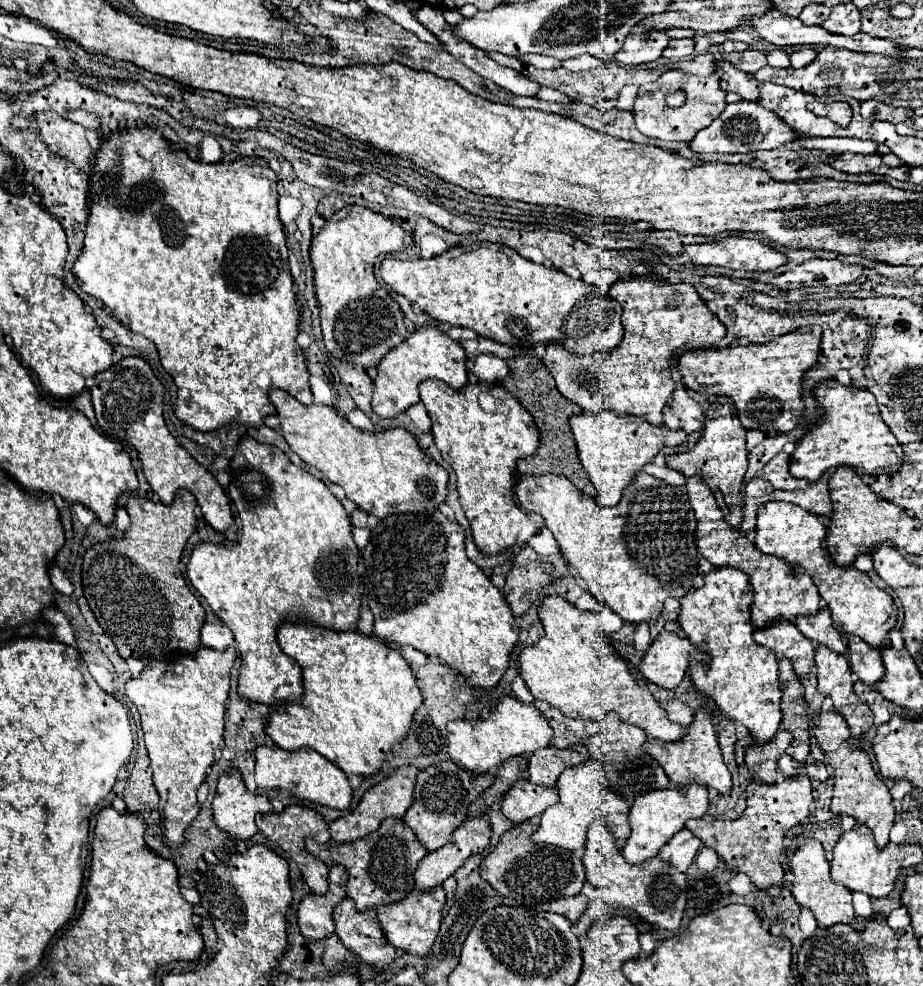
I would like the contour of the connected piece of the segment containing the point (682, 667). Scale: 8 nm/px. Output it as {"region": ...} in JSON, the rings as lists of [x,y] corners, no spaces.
{"region":[[[664,630],[646,650],[640,672],[652,684],[670,690],[682,682],[688,664],[696,654],[698,648],[688,638],[680,638],[678,634]]]}

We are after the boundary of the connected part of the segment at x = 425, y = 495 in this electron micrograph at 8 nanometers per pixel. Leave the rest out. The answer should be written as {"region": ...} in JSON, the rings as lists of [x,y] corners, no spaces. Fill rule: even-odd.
{"region":[[[270,388],[268,396],[276,406],[284,440],[292,452],[308,466],[318,468],[330,482],[340,484],[346,498],[364,512],[376,518],[398,512],[432,512],[446,500],[448,472],[416,444],[414,434],[406,428],[364,432],[354,428],[344,414],[332,406],[304,406],[280,388]]]}

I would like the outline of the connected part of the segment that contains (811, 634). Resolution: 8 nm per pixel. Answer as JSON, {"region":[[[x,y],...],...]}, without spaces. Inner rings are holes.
{"region":[[[826,606],[820,608],[820,612],[816,616],[800,616],[800,620],[794,622],[796,628],[806,636],[810,638],[812,642],[816,644],[824,644],[828,646],[830,650],[842,654],[842,656],[848,656],[848,648],[846,648],[846,642],[842,640],[842,634],[832,626],[832,620],[830,620],[830,612]]]}

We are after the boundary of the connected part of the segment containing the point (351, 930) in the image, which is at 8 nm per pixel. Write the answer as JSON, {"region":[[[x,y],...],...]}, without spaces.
{"region":[[[344,898],[334,908],[334,924],[344,946],[356,952],[364,964],[370,964],[374,970],[384,970],[394,962],[396,950],[388,944],[374,908],[360,912],[352,898]]]}

